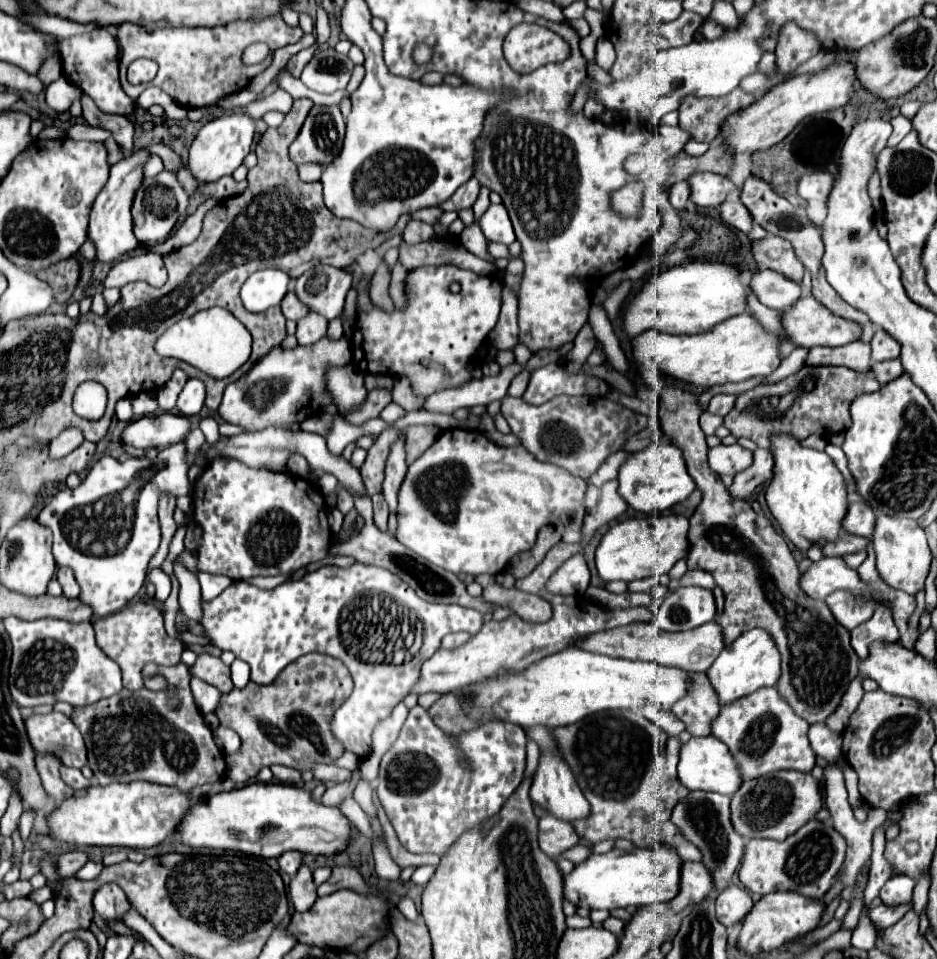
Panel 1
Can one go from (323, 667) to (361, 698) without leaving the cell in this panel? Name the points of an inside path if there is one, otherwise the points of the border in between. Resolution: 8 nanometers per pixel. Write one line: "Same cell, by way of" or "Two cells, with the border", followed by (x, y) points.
Two cells, with the border (309, 654), (322, 653), (332, 658), (337, 658), (348, 668), (353, 678), (353, 692), (343, 705), (339, 705)

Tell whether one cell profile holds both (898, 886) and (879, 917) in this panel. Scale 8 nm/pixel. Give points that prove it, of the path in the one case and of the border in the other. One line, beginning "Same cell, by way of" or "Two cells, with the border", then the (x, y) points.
Two cells, with the border (878, 902), (881, 902), (882, 904), (891, 907), (901, 906), (905, 903), (912, 903)

